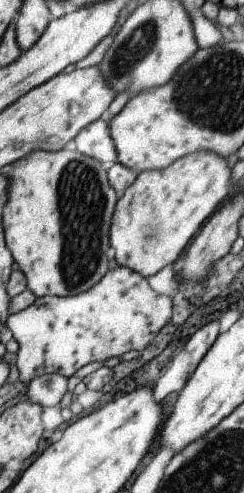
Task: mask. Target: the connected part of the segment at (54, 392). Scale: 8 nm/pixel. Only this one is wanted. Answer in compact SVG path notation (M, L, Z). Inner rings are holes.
M45 374L33 378L26 387L25 399L41 407L53 407L66 392L68 378L60 374Z

